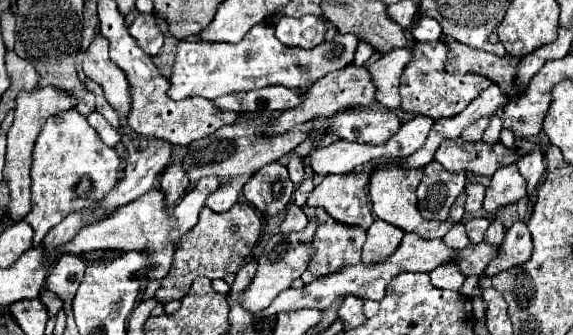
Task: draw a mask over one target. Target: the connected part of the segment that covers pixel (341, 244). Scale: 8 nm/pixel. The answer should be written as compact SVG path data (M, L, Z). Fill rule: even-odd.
M304 204L302 210L308 216L308 220L316 220L316 232L314 232L314 238L312 238L312 250L314 252L312 252L310 262L308 262L308 268L300 276L304 284L308 284L308 282L312 282L320 276L336 272L344 264L358 264L360 262L362 244L366 240L366 230L364 228L356 228L356 226L350 226L350 224L340 224L332 216L328 216L328 212L324 212L322 208L314 208L314 206Z

